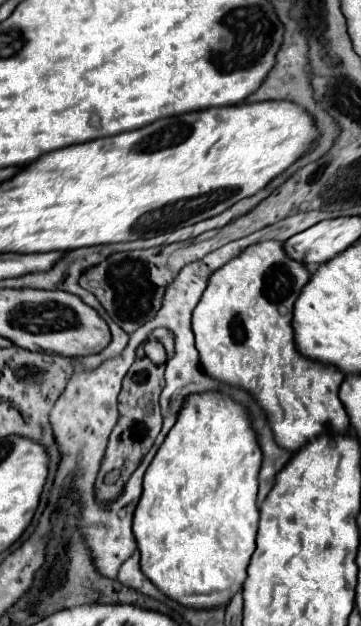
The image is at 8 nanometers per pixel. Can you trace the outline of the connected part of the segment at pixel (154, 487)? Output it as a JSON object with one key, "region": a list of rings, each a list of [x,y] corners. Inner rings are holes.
{"region":[[[218,390],[190,394],[154,462],[144,476],[144,492],[134,512],[134,534],[142,554],[144,574],[170,598],[184,606],[218,606],[246,580],[246,568],[256,548],[258,472],[262,450],[248,410]]]}

